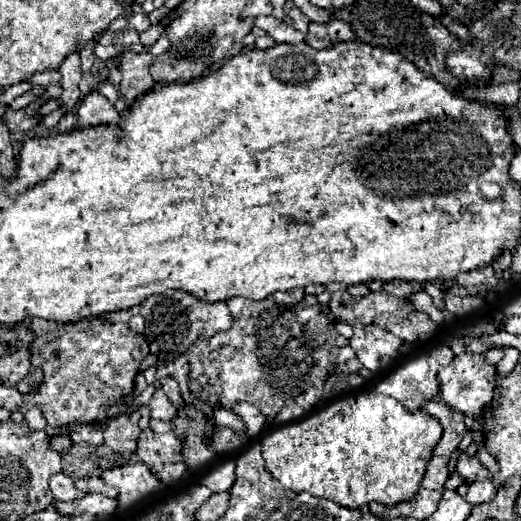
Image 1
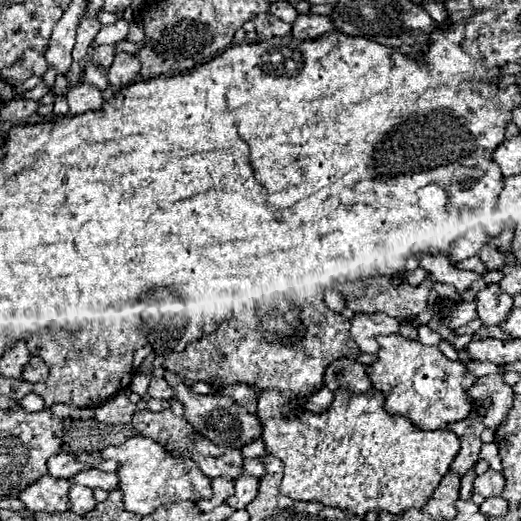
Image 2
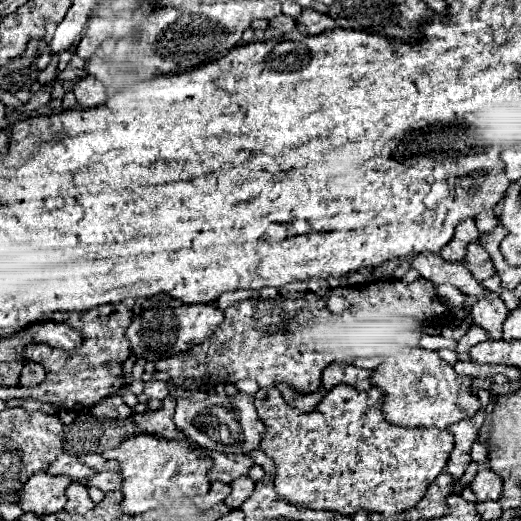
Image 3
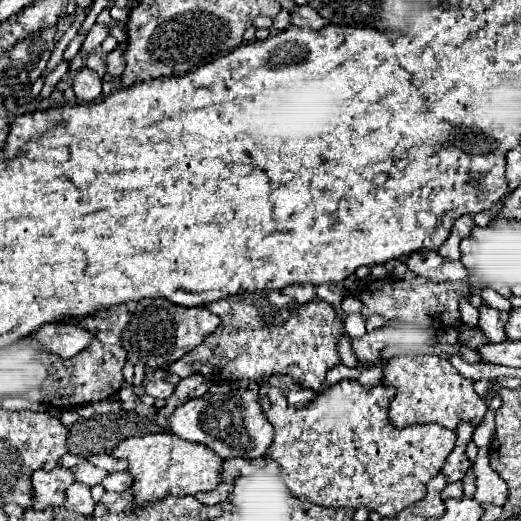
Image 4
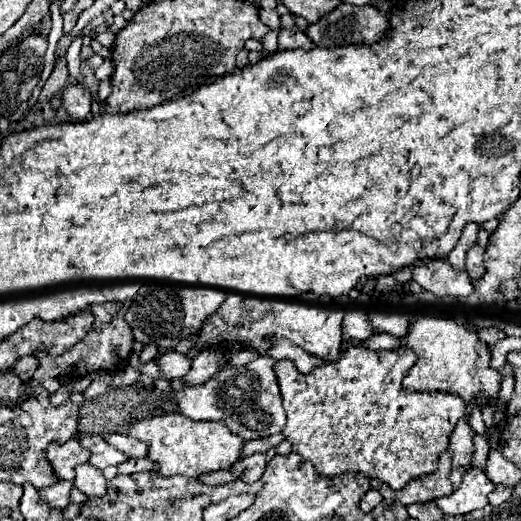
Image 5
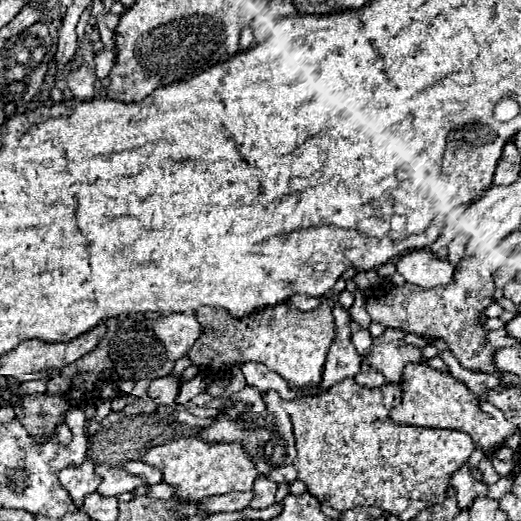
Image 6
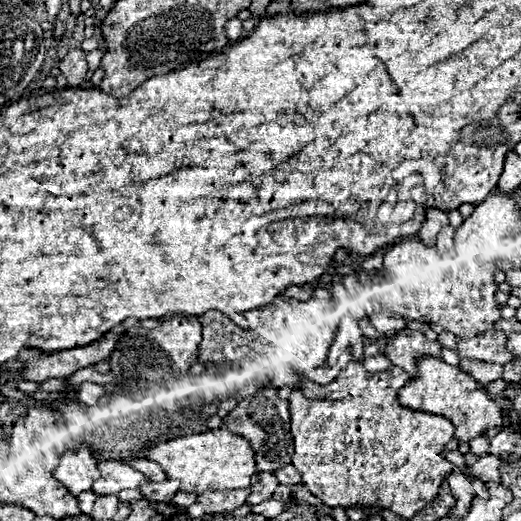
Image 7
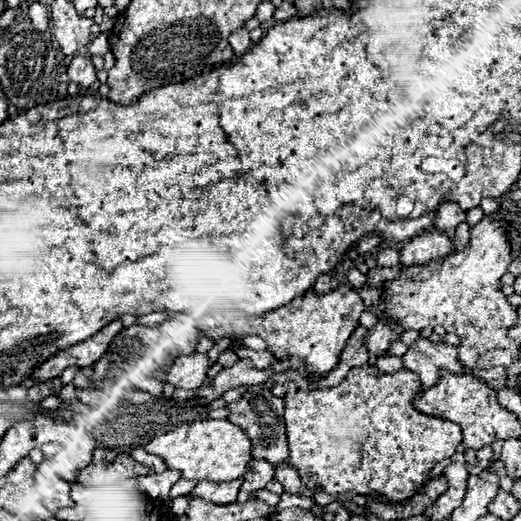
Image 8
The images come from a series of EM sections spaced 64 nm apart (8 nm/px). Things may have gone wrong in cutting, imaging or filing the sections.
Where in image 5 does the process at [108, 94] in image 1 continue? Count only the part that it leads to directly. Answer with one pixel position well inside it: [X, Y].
[73, 57]

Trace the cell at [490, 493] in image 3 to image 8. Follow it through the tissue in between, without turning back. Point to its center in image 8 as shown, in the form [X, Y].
[505, 507]

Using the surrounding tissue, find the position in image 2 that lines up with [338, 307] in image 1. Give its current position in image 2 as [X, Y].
[335, 289]

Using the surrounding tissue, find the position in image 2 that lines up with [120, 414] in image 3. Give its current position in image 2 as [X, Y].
[127, 413]

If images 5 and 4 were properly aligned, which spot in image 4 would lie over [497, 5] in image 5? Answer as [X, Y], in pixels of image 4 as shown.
[487, 9]

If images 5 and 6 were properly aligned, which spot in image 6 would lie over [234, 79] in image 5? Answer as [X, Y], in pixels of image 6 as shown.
[239, 59]

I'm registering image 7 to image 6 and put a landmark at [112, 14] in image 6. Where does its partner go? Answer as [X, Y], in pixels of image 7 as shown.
[102, 5]

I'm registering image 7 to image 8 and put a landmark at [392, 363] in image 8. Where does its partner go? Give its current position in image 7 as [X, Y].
[384, 359]

